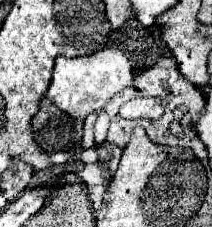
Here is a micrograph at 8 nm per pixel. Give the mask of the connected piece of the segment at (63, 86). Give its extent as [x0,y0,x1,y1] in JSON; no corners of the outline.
[46,47,135,120]

